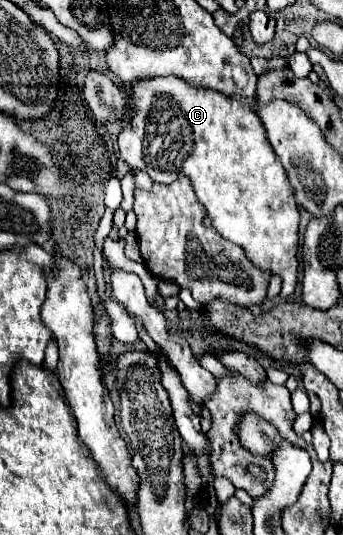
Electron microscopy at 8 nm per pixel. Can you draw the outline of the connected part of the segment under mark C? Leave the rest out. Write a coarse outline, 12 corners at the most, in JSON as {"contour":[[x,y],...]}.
{"contour":[[133,82],[121,158],[189,176],[211,226],[295,292],[299,208],[253,104]]}

